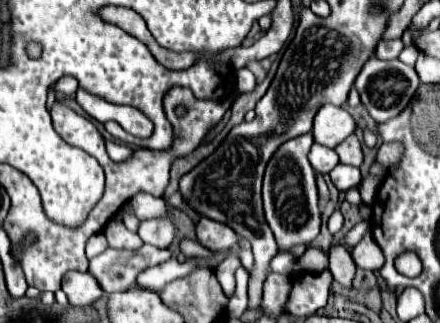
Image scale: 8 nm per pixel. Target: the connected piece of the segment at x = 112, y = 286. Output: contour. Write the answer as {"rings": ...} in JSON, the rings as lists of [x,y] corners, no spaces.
{"rings":[[[143,245],[137,251],[107,249],[89,261],[89,273],[105,293],[117,293],[133,287],[137,273],[169,261],[171,257],[171,249],[159,249],[155,245]]]}

